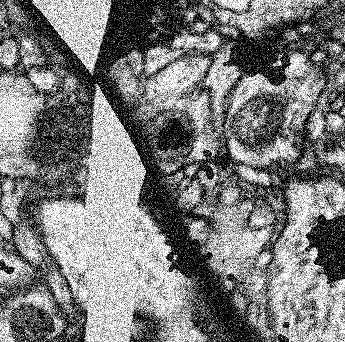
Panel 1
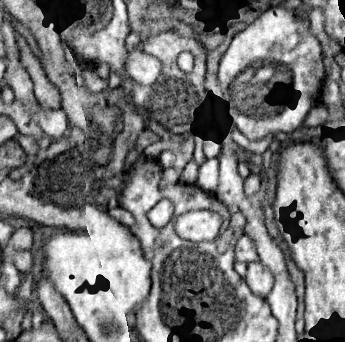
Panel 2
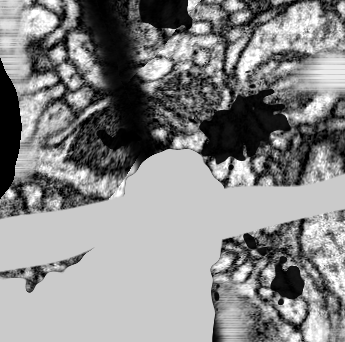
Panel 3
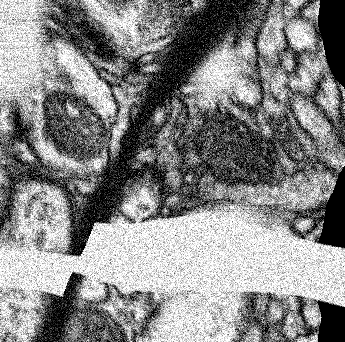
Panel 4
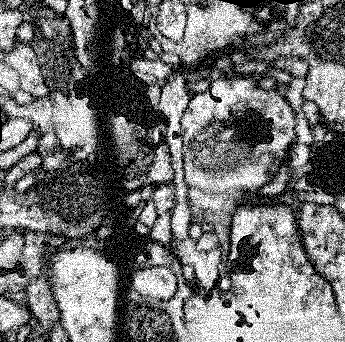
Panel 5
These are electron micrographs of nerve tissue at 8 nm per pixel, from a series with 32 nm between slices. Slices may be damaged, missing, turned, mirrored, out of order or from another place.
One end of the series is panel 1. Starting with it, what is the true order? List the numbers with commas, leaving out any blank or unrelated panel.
1, 5, 4, 2, 3

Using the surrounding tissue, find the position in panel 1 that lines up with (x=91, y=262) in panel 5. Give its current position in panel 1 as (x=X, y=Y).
(x=73, y=209)

